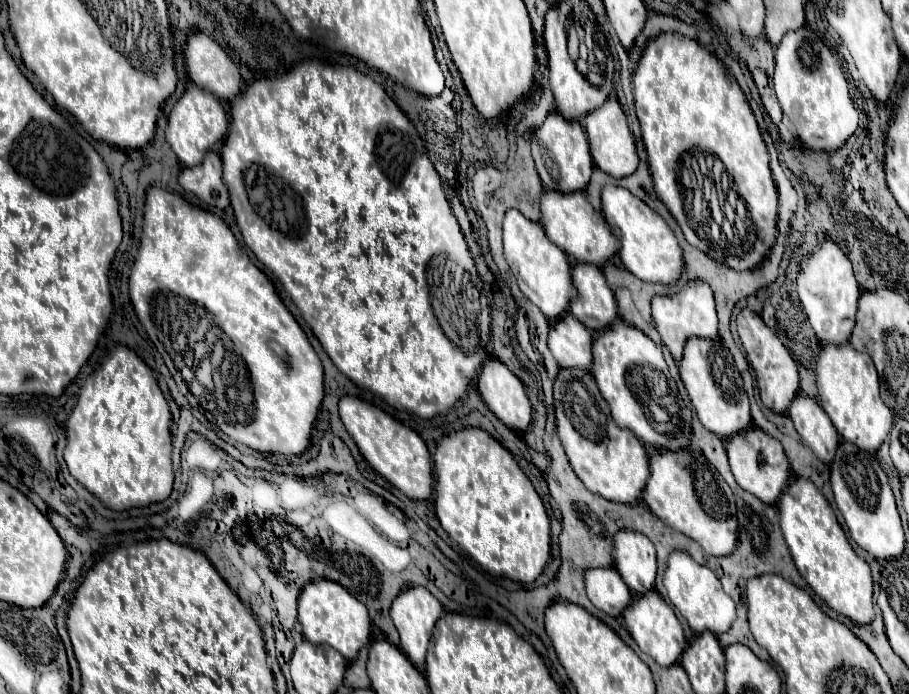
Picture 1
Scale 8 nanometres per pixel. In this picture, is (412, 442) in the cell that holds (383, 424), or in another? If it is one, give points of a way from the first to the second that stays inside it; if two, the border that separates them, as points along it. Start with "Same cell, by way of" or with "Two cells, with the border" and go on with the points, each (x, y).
Same cell, by way of (401, 429)

